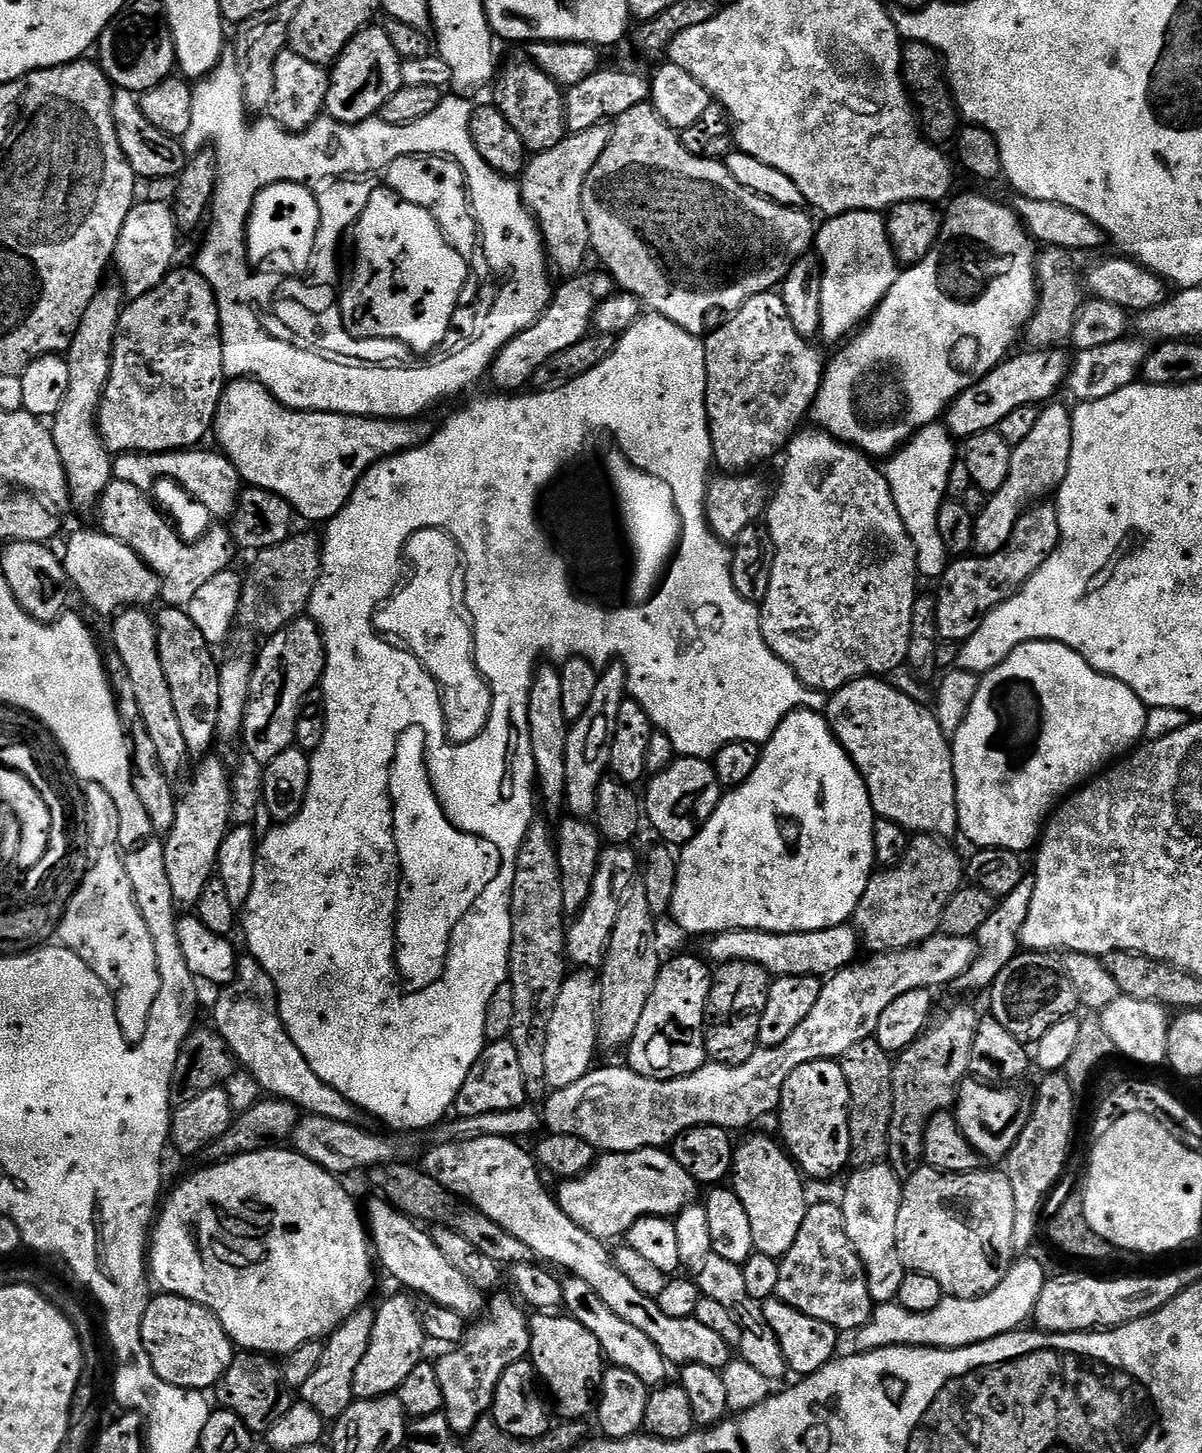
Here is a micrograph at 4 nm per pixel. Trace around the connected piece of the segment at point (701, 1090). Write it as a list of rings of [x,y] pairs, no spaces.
[[[937,934],[923,940],[915,948],[904,948],[900,952],[878,952],[869,955],[869,960],[861,959],[851,966],[827,977],[820,985],[820,997],[814,1010],[806,1014],[806,1019],[782,1046],[773,1048],[757,1047],[754,1055],[741,1064],[717,1064],[705,1062],[698,1071],[689,1076],[679,1076],[673,1080],[655,1080],[638,1074],[627,1066],[621,1068],[593,1067],[574,1086],[558,1088],[547,1093],[544,1104],[544,1124],[553,1136],[570,1134],[574,1138],[582,1138],[582,1142],[590,1142],[590,1146],[601,1153],[637,1152],[643,1148],[664,1148],[671,1145],[676,1137],[686,1130],[697,1128],[703,1124],[735,1130],[760,1120],[777,1111],[780,1107],[780,1095],[786,1086],[786,1078],[798,1070],[806,1062],[815,1060],[836,1060],[844,1056],[850,1046],[857,1045],[864,1039],[875,1037],[878,1018],[882,1018],[886,1006],[894,1002],[894,998],[902,998],[910,990],[931,988],[939,990],[943,984],[951,985],[959,978],[976,957],[976,941],[972,938],[958,938]]]

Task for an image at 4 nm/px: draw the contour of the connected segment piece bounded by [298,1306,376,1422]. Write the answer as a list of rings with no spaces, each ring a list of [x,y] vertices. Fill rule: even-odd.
[[[365,1306],[345,1320],[331,1336],[327,1337],[324,1344],[322,1362],[318,1362],[318,1370],[306,1382],[306,1386],[298,1389],[298,1396],[303,1403],[323,1416],[325,1421],[335,1421],[354,1399],[354,1370],[358,1370],[358,1362],[362,1362],[362,1354],[366,1354],[366,1346],[370,1342],[370,1334],[374,1330],[376,1321],[376,1308]]]

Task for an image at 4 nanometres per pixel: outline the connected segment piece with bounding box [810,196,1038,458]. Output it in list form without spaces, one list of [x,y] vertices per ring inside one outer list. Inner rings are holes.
[[[960,196],[956,201],[953,199],[947,205],[948,213],[943,213],[940,221],[940,233],[936,239],[936,245],[917,264],[905,267],[899,273],[890,286],[890,290],[882,298],[882,302],[866,323],[843,345],[844,349],[837,354],[833,360],[827,361],[824,370],[824,380],[820,383],[820,393],[812,404],[810,420],[817,429],[823,430],[833,436],[842,444],[851,444],[853,448],[859,448],[865,456],[877,458],[884,456],[888,458],[901,446],[908,443],[916,433],[920,432],[928,424],[935,424],[947,413],[948,407],[961,396],[970,386],[978,383],[983,376],[990,374],[1000,364],[1004,363],[1006,357],[1013,351],[1016,339],[1021,339],[1022,333],[1028,327],[1028,321],[1036,312],[1038,289],[1036,287],[1036,258],[1038,255],[1038,244],[1029,236],[1020,217],[1016,215],[1007,203],[999,204],[988,196]]]

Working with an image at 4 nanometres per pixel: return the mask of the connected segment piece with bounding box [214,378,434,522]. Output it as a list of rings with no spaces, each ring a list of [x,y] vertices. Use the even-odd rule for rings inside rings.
[[[236,378],[220,395],[214,436],[216,432],[219,451],[238,470],[245,485],[264,488],[288,500],[297,517],[327,522],[346,506],[367,468],[387,456],[420,447],[432,435],[433,425],[426,421],[424,418],[386,420],[286,408],[257,380]]]

